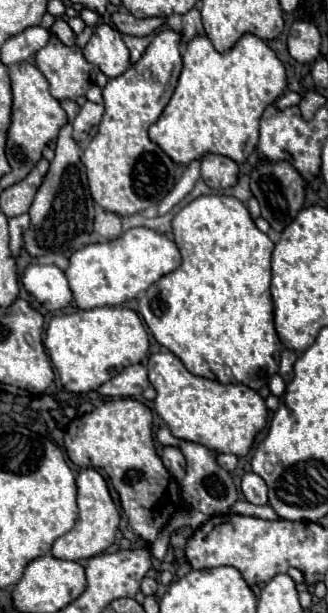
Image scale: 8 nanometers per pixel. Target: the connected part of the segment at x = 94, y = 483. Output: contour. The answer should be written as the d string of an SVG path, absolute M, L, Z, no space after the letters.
M87 468L87 470L79 472L79 476L77 476L77 506L79 506L79 516L77 516L73 530L67 532L65 536L57 538L53 544L51 552L55 558L73 560L73 562L87 560L87 558L97 556L103 550L107 550L115 540L115 532L119 526L119 512L109 496L105 478L95 468Z

